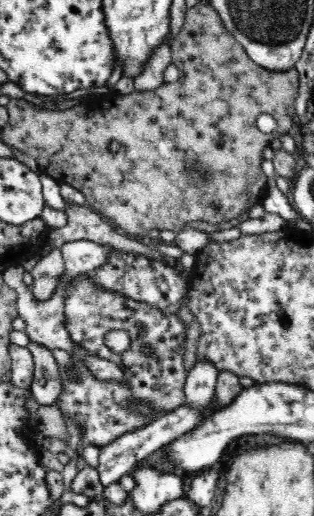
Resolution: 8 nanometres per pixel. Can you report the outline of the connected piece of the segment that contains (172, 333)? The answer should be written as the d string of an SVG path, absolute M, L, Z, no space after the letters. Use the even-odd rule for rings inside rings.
M79 274L74 280L71 280L66 287L65 300L65 327L67 333L69 333L69 340L75 344L76 347L82 347L87 353L91 355L98 355L101 359L108 359L115 363L122 371L122 380L101 380L97 379L93 372L83 364L83 362L77 361L75 355L72 355L72 364L74 369L78 371L80 378L71 379L71 376L61 376L61 393L57 396L54 403L58 408L65 413L65 419L68 425L71 425L70 429L73 429L73 437L78 439L78 435L83 435L85 441L89 445L97 445L99 447L107 445L112 441L115 441L118 437L121 437L124 433L129 433L135 428L148 424L149 421L157 419L157 417L163 414L168 414L173 411L177 406L181 406L184 403L184 385L186 382L186 372L183 366L183 353L184 342L187 336L187 327L185 323L171 312L163 312L159 308L145 302L135 301L133 299L126 298L125 296L113 292L113 290L107 290L99 284L95 284L91 280L91 274ZM112 329L120 329L127 331L127 334L131 339L131 346L125 351L125 354L117 355L113 353L107 346L105 346L105 335ZM143 347L150 347L152 351L150 354L143 352ZM129 400L139 400L143 402L147 408L149 408L149 415L147 419L144 419L140 415L138 409L128 409L126 407L129 404Z

